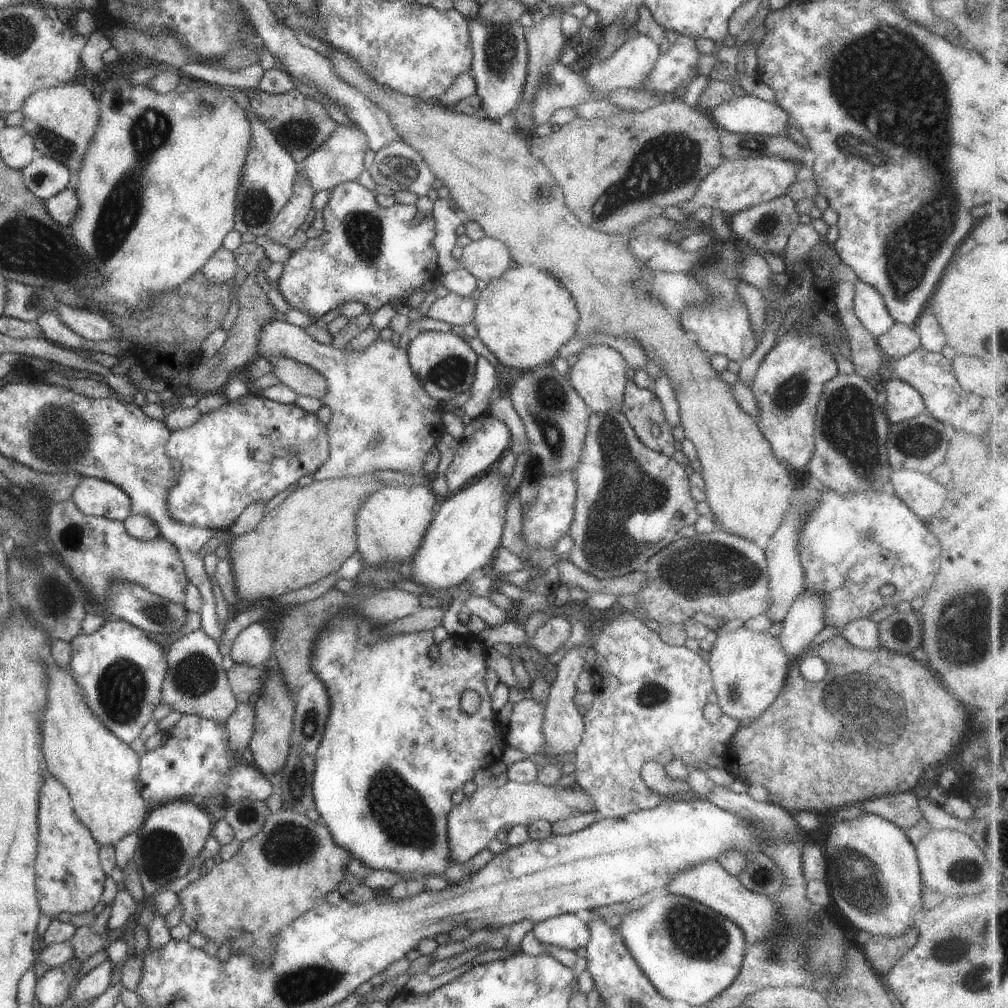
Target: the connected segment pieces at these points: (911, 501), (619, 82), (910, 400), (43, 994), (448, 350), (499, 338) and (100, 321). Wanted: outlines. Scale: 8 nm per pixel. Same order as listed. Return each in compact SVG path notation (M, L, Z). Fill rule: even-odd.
M890 468L889 485L892 493L905 502L917 518L933 516L946 499L945 484L931 480L928 474L917 474L909 469Z
M637 33L601 64L583 66L584 79L602 93L617 87L639 88L656 63L660 53L657 45Z
M890 378L877 386L885 391L883 411L889 424L913 418L924 411L919 394L902 380Z
M75 958L51 967L37 979L34 986L34 998L41 1007L59 1007L61 1002L69 997L69 986L79 969Z
M421 331L416 332L415 338L408 343L406 357L411 372L419 379L423 390L435 400L454 399L459 393L467 391L474 380L474 366L478 355L471 351L467 341L457 335L456 331Z
M513 264L499 278L487 282L480 291L473 313L477 338L485 344L495 360L507 368L528 371L543 363L551 363L557 351L575 332L578 312L567 289L552 274L532 266Z
M59 304L56 311L61 324L65 324L71 332L75 332L87 340L117 340L117 327L103 316L95 316L95 314L81 312L77 309L73 310L73 308L63 306L63 304Z

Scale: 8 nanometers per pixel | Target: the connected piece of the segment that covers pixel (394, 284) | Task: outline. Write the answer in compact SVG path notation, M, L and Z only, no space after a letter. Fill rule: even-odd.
M357 181L339 183L331 190L329 200L322 208L321 233L307 239L301 248L290 253L282 264L281 274L276 281L277 290L290 309L301 310L316 324L319 316L339 303L345 307L349 301L361 302L365 311L374 313L395 298L405 301L419 286L433 282L438 277L440 272L436 265L436 252L431 246L435 234L432 215L420 218L417 226L411 226L411 220L418 218L414 204L393 203L388 208L380 207L375 202L375 193Z

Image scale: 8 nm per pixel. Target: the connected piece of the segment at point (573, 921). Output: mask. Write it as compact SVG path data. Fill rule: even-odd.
M575 913L549 917L543 922L534 924L529 933L543 945L571 952L583 947L588 941L588 928Z

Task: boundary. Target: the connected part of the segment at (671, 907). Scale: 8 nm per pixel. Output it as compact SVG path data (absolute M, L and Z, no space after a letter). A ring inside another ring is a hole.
M663 892L647 904L642 904L615 920L618 924L620 939L635 964L640 967L653 988L670 1002L681 1000L691 1007L704 1005L726 989L739 972L744 957L743 946L746 943L743 933L728 918L698 902Z

